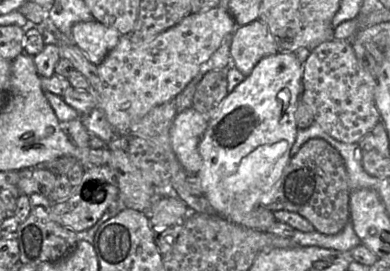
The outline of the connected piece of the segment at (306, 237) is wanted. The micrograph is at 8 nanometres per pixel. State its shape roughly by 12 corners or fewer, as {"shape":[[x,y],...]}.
{"shape":[[351,221],[339,233],[294,229],[298,246],[349,252],[362,244]]}

